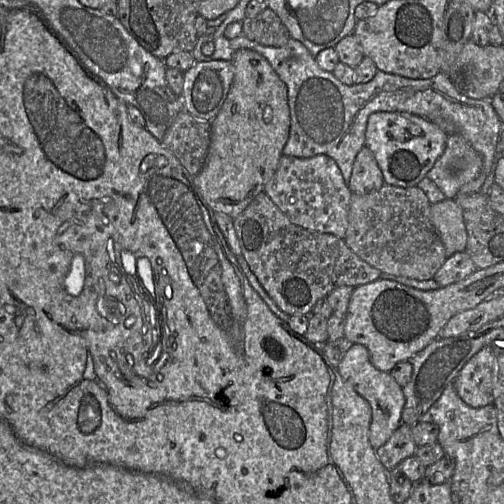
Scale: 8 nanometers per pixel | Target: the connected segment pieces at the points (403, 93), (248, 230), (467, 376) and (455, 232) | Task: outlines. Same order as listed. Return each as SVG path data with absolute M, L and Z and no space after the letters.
M222 35L214 40L215 50L209 57L212 60L231 61L234 53L239 49L250 49L262 55L272 66L287 88L287 100L290 110L290 129L282 155L297 158L310 158L324 154L335 160L345 183L351 177L353 162L358 152L365 145L365 132L369 116L374 112L408 112L433 121L433 118L450 119L458 128L458 134L482 156L483 166L479 175L463 185L457 195L481 192L483 183L489 175L494 161L496 145L502 128L502 121L492 107L489 99L469 98L461 93L450 77L440 71L427 79L412 79L401 75L377 70L374 77L366 83L346 85L340 82L332 72L321 69L308 49L299 41L290 38L282 47L268 47L249 40L243 35L234 39L227 39Z
M265 191L257 194L233 223L250 269L277 307L289 316L310 314L316 302L335 288L364 285L382 273L357 256L344 239L293 224Z
M483 348L462 367L453 381L460 399L473 408L492 405L495 354Z
M444 199L430 205L431 222L436 229L446 256L465 251L467 231L461 208L455 199Z

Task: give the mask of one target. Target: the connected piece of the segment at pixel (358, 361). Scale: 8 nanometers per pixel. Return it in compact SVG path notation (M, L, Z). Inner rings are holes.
M353 344L337 366L340 376L350 383L355 391L371 406L369 442L376 450L383 446L396 429L402 425L402 411L405 405L403 387L396 382L390 372L378 370L370 360L368 349L361 344Z

